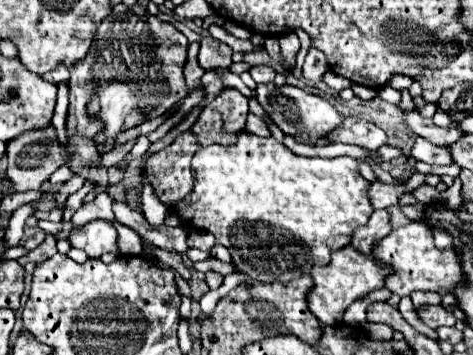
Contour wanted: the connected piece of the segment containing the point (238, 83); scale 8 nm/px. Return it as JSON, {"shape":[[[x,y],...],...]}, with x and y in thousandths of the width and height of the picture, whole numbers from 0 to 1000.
{"shape":[[[463,192],[448,200],[469,220],[476,245],[497,248],[524,276],[533,270],[533,256],[514,234],[505,211],[490,206],[480,192]]]}

